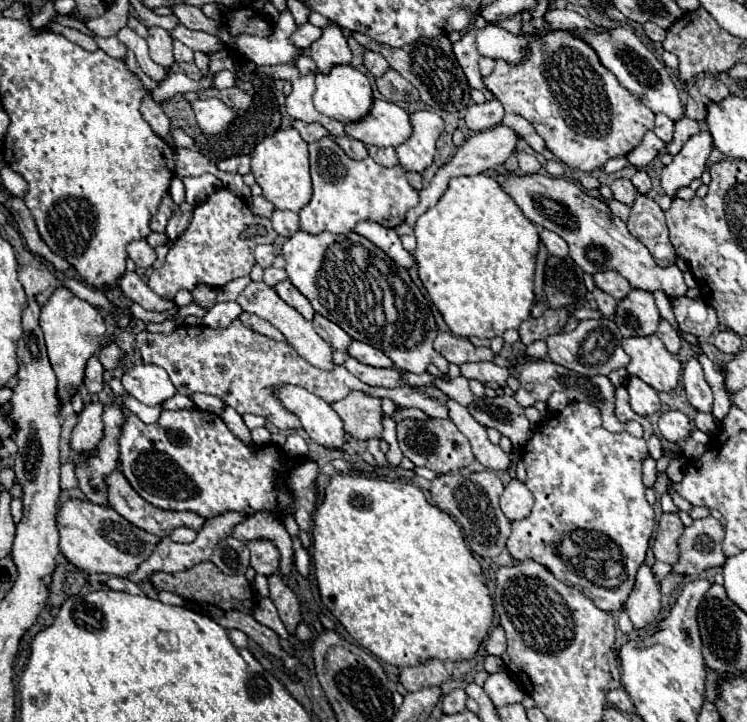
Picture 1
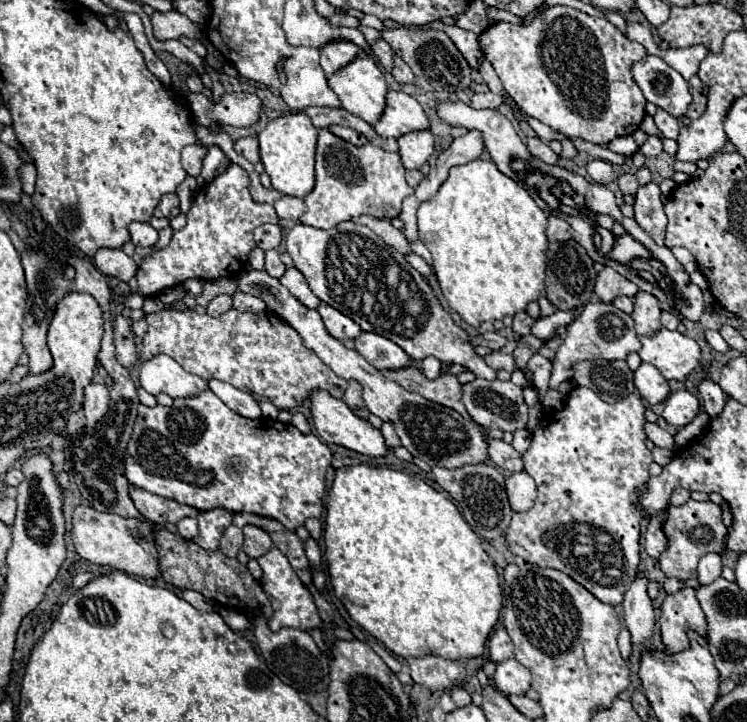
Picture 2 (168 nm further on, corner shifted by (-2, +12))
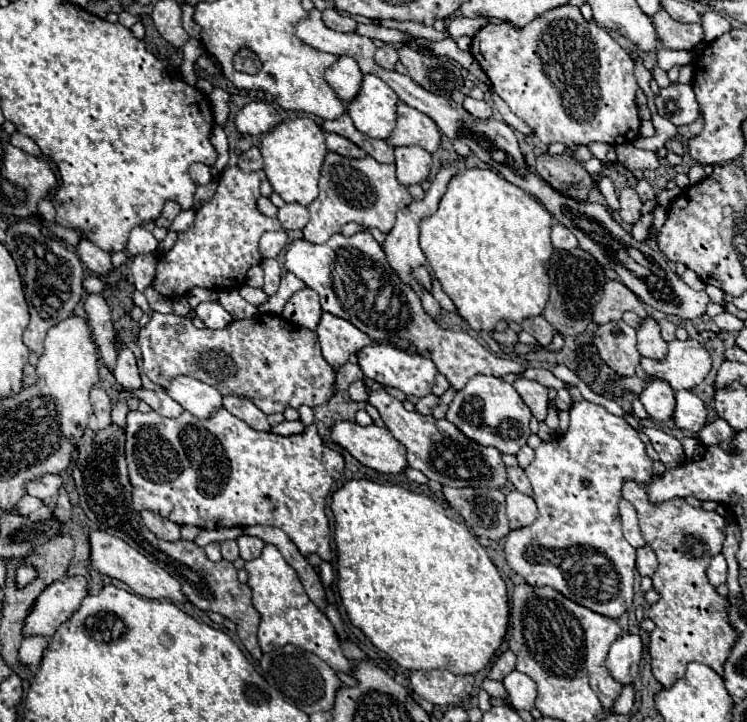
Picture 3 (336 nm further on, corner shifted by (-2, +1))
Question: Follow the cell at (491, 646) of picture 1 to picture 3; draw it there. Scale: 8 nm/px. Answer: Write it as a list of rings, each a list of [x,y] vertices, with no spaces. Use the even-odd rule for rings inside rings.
[[[506,649],[506,651],[496,659],[496,663],[492,665],[492,669],[490,669],[490,673],[488,673],[488,679],[502,681],[510,671],[514,671],[514,667],[516,667],[516,655],[514,655],[510,649]]]

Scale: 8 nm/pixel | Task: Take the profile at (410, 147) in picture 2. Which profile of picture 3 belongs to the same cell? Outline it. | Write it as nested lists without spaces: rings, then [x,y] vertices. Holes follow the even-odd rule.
[[[396,147],[396,179],[402,185],[414,185],[428,179],[432,157],[422,147]]]

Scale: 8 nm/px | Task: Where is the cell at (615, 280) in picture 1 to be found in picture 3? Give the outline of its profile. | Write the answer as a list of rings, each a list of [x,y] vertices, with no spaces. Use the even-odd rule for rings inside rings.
[[[608,281],[602,291],[602,299],[594,309],[594,323],[602,325],[608,321],[622,319],[624,311],[634,311],[638,317],[646,317],[642,301],[620,281]]]

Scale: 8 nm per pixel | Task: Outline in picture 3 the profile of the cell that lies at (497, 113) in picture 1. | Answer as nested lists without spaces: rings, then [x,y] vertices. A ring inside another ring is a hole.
[[[472,97],[464,99],[464,109],[476,117],[476,119],[490,119],[492,117],[492,107],[488,101],[476,101]]]

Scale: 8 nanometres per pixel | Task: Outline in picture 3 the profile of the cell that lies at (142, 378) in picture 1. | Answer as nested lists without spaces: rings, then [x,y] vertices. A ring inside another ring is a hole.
[[[174,377],[164,391],[198,419],[206,419],[222,407],[222,395],[194,377]]]

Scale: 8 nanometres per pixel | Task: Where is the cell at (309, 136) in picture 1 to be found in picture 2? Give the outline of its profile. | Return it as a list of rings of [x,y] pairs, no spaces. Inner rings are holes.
[[[310,106],[310,108],[306,108],[304,112],[310,116],[310,120],[312,120],[312,124],[314,124],[316,128],[328,128],[328,126],[332,126],[332,124],[348,126],[348,128],[352,128],[352,130],[364,134],[374,146],[380,146],[380,148],[384,148],[384,150],[388,150],[388,152],[398,152],[398,144],[396,144],[394,138],[388,140],[388,138],[378,136],[376,130],[374,130],[368,122],[364,122],[362,118],[358,118],[358,116],[350,114],[350,112],[346,112],[344,108],[316,108],[316,106]]]

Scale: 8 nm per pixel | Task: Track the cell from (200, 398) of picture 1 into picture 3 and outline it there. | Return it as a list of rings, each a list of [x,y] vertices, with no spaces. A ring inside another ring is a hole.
[[[224,397],[222,399],[222,407],[226,411],[230,411],[234,417],[242,419],[244,423],[248,423],[252,429],[256,431],[270,431],[270,425],[266,421],[266,415],[246,397]]]

